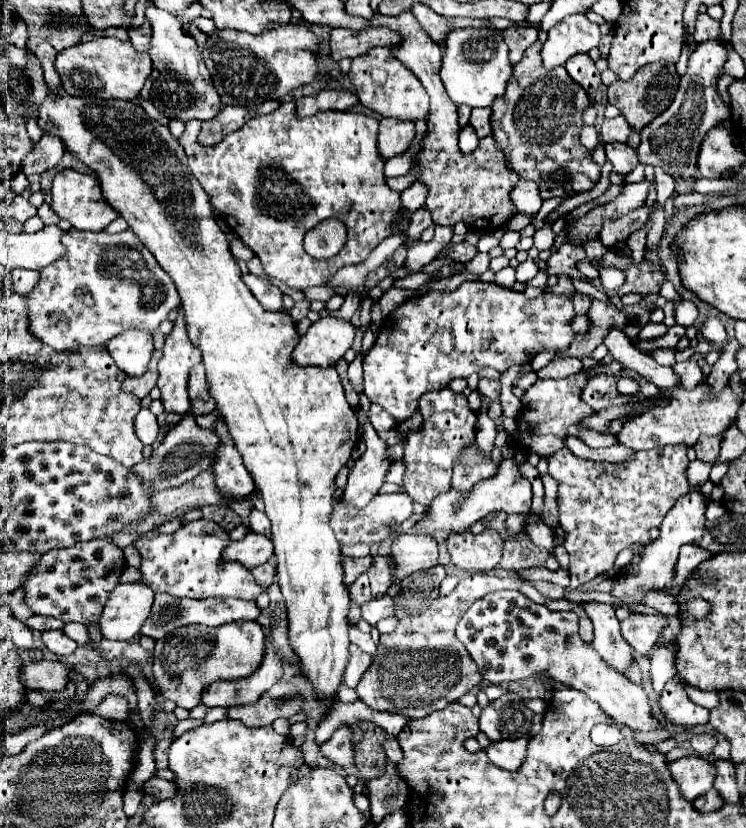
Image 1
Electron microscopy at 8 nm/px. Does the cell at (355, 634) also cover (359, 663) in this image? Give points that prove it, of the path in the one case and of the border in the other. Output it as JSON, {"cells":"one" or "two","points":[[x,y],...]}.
{"cells":"two","points":[[351,643],[354,643],[358,648],[360,648],[360,650],[363,650],[366,654],[372,655],[373,657]]}

